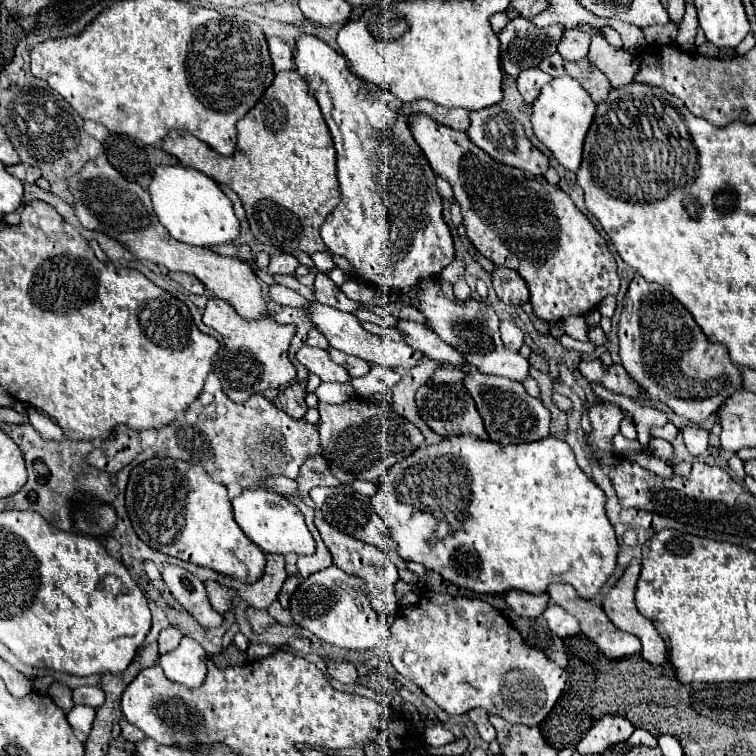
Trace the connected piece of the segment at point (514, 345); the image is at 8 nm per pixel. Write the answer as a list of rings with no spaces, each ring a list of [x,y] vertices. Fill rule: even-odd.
[[[501,321],[499,331],[501,331],[501,339],[503,339],[507,349],[511,349],[511,351],[521,349],[521,345],[525,341],[525,333],[513,321]]]

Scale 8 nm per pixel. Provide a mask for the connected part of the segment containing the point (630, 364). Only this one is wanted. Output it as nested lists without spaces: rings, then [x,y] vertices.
[[[639,273],[623,301],[619,357],[651,405],[667,405],[691,423],[703,423],[739,389],[739,367],[731,363],[727,349],[709,343],[691,313],[669,291],[645,281]]]

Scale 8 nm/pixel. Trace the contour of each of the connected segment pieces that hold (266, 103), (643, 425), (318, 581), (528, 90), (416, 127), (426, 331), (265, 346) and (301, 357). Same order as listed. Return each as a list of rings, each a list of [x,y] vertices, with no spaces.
[[[295,69],[275,73],[271,87],[267,87],[259,103],[237,123],[237,147],[233,155],[227,157],[211,151],[209,145],[187,131],[171,131],[163,139],[163,149],[183,165],[205,173],[217,183],[229,185],[241,197],[251,233],[259,243],[283,253],[305,251],[313,255],[325,251],[333,257],[335,267],[345,271],[349,279],[357,279],[351,263],[331,253],[321,239],[321,225],[341,195],[337,153],[319,105]]]
[[[627,399],[625,405],[621,405],[623,409],[629,411],[629,415],[633,417],[637,431],[639,431],[639,443],[641,447],[649,447],[653,435],[651,431],[657,427],[665,425],[665,413],[657,407],[649,407],[649,405],[641,405],[635,399]]]
[[[331,565],[311,575],[311,579],[301,581],[297,591],[291,595],[291,605],[289,605],[291,619],[295,625],[309,629],[313,635],[335,647],[357,649],[357,651],[371,647],[385,647],[391,631],[377,617],[367,593],[361,587],[363,579]]]
[[[525,69],[517,77],[517,89],[523,95],[523,99],[531,105],[539,97],[541,87],[551,83],[551,79],[553,77],[547,75],[545,71],[541,71],[541,69]]]
[[[413,113],[409,129],[433,173],[453,187],[473,247],[493,265],[515,269],[527,281],[539,319],[585,315],[603,297],[619,291],[617,263],[607,241],[563,189],[549,185],[545,177],[529,177],[525,171],[497,163],[467,133],[449,129],[425,113]]]
[[[397,321],[397,331],[403,335],[403,341],[427,355],[429,359],[435,359],[435,361],[443,361],[443,363],[449,363],[449,365],[461,365],[463,363],[463,357],[453,349],[449,347],[447,343],[443,343],[427,325],[423,323],[415,323],[415,321]]]
[[[211,297],[207,301],[203,323],[223,337],[223,349],[215,357],[213,365],[223,385],[223,393],[233,403],[245,403],[253,393],[281,389],[295,379],[295,367],[287,359],[287,349],[295,335],[295,327],[279,325],[275,319],[259,319],[257,323],[251,323],[239,317],[235,309],[219,297]]]
[[[303,345],[295,357],[303,367],[307,367],[311,373],[321,377],[323,381],[335,381],[335,383],[347,383],[349,381],[347,371],[343,367],[339,367],[337,363],[331,363],[325,349]]]

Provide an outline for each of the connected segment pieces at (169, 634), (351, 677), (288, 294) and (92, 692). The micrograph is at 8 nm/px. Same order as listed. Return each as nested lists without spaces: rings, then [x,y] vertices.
[[[175,627],[163,629],[163,631],[159,633],[159,639],[157,639],[157,643],[159,643],[159,655],[165,655],[165,653],[173,651],[173,649],[179,645],[181,637],[183,637],[181,631],[177,631]]]
[[[329,663],[329,675],[345,685],[355,685],[359,681],[359,673],[351,663],[339,663],[339,665]]]
[[[279,283],[269,285],[269,297],[273,297],[273,301],[279,303],[279,305],[293,305],[293,307],[299,307],[299,309],[309,305],[309,301],[305,297],[301,297],[299,293],[295,293],[295,291],[279,285]]]
[[[83,685],[73,689],[73,701],[77,705],[89,705],[89,707],[101,707],[105,703],[105,693],[99,685],[91,687],[91,685]]]

